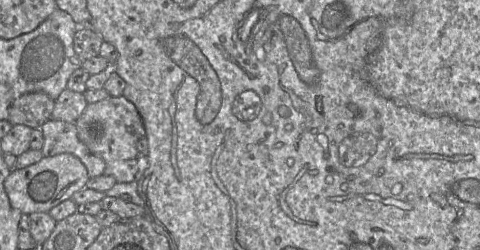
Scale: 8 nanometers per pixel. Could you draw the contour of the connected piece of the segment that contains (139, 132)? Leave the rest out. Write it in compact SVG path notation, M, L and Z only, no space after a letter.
M122 95L88 103L75 125L79 140L93 155L105 162L105 175L114 177L117 183L138 182L148 167L148 138L142 117L131 101Z

